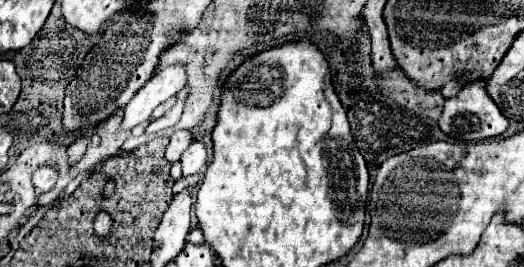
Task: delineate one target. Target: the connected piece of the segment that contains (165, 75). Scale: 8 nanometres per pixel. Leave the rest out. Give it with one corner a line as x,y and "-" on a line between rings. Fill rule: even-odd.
181,64
157,72
143,88
137,90
137,94
125,106
121,130
133,130
135,126
143,124
159,104
175,96
183,86
185,86
185,70

